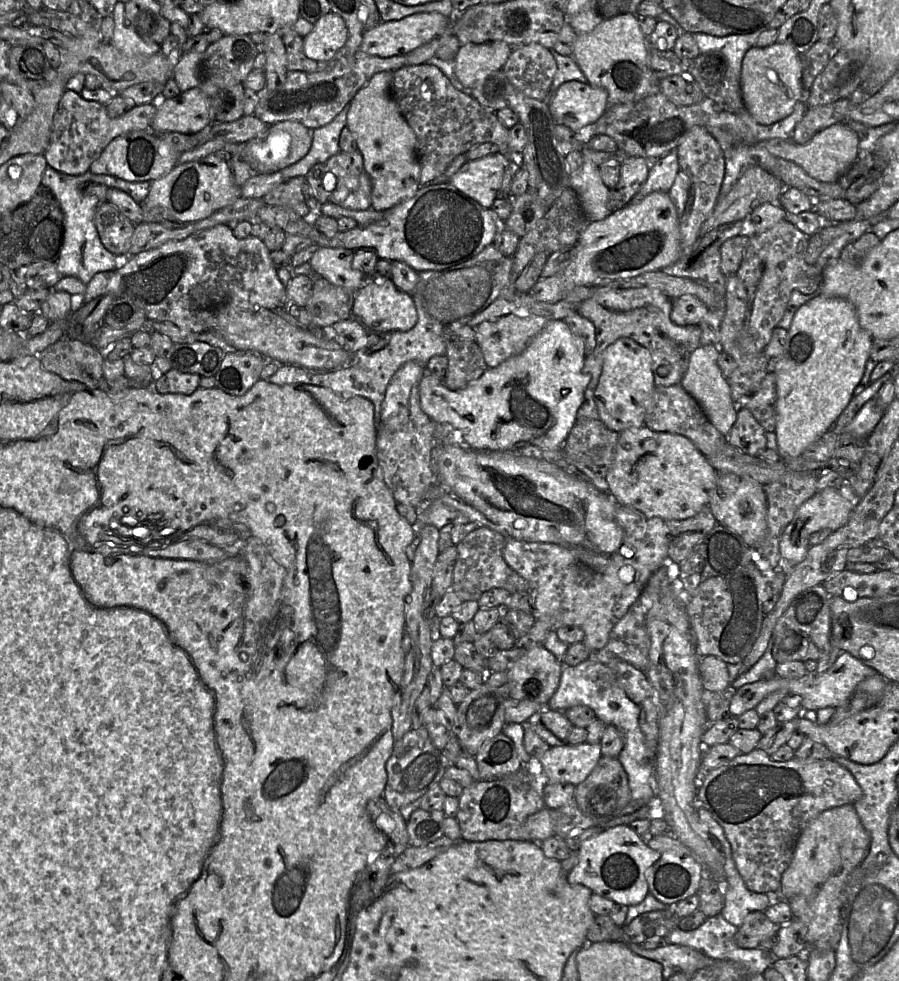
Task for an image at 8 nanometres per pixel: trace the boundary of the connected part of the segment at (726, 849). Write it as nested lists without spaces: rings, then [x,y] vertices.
[[[697,804],[697,814],[709,832],[720,842],[725,858],[724,908],[721,914],[731,924],[739,927],[746,916],[755,911],[765,911],[774,900],[767,893],[757,893],[747,888],[733,859],[731,845],[721,825],[703,807]]]

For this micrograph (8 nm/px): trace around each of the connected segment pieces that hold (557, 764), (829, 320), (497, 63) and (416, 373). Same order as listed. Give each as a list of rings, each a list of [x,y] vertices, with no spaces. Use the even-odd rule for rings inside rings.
[[[581,743],[577,745],[566,744],[549,748],[537,761],[538,774],[543,775],[545,784],[571,783],[575,786],[583,782],[595,768],[602,757],[600,743]]]
[[[817,294],[796,311],[788,329],[783,356],[774,370],[777,384],[777,452],[784,462],[800,457],[812,443],[831,429],[854,396],[854,390],[870,359],[873,341],[871,334],[860,326],[855,307],[844,298]]]
[[[504,41],[460,45],[455,57],[456,77],[465,87],[471,88],[479,79],[502,69],[512,48]]]
[[[409,361],[402,365],[389,382],[382,402],[381,418],[377,432],[376,455],[384,482],[398,502],[417,507],[427,499],[427,491],[435,483],[432,449],[435,447],[435,422],[421,408],[418,386],[426,367]]]

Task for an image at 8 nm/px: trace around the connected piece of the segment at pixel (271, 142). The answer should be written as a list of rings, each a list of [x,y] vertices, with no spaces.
[[[280,121],[244,144],[243,159],[256,173],[274,173],[306,156],[313,129],[294,121]]]

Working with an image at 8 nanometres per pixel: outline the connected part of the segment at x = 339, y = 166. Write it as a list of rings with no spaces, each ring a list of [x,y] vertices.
[[[359,150],[347,153],[339,151],[330,157],[326,163],[327,180],[335,185],[328,201],[351,210],[367,210],[371,208],[372,185],[364,169],[363,156]]]

